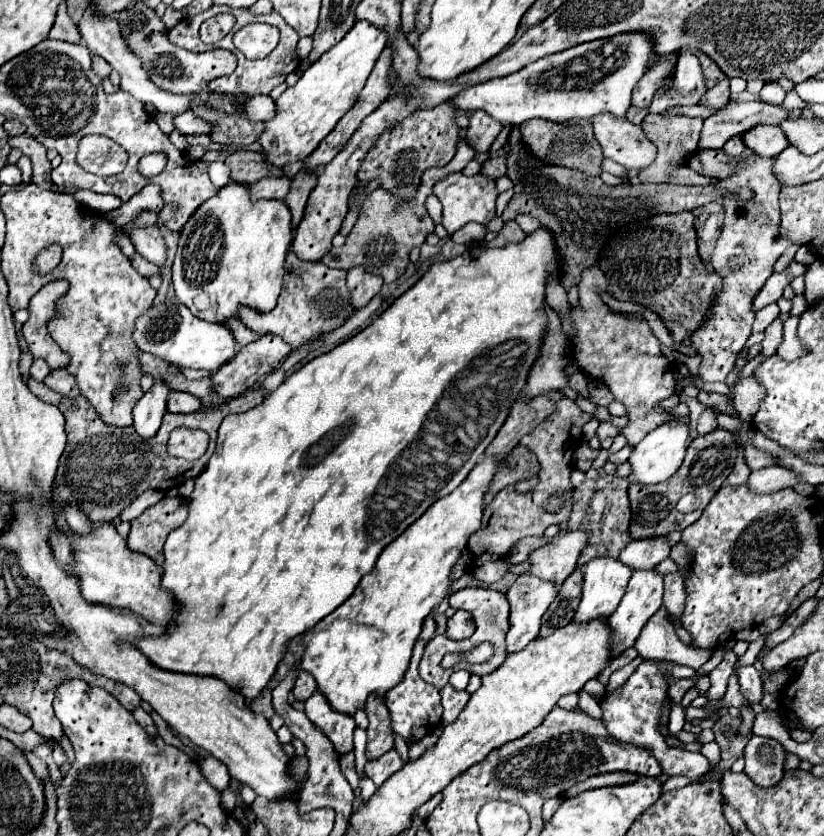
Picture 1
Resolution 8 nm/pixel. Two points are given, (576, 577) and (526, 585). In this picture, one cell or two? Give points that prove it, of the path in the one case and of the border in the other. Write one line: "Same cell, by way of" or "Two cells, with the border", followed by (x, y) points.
Two cells, with the border (539, 636), (539, 632), (541, 629), (541, 618), (543, 618), (544, 613), (548, 610), (548, 607), (554, 602), (554, 599), (558, 596), (561, 586)

